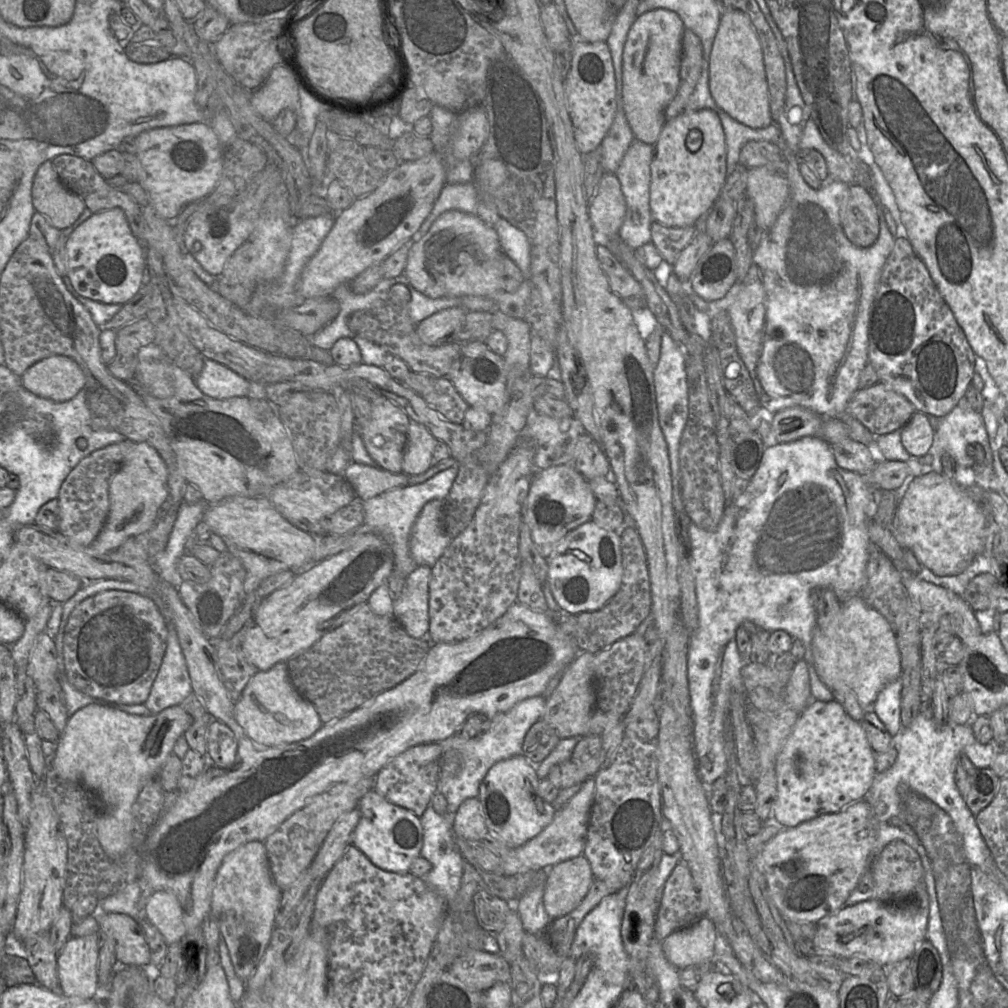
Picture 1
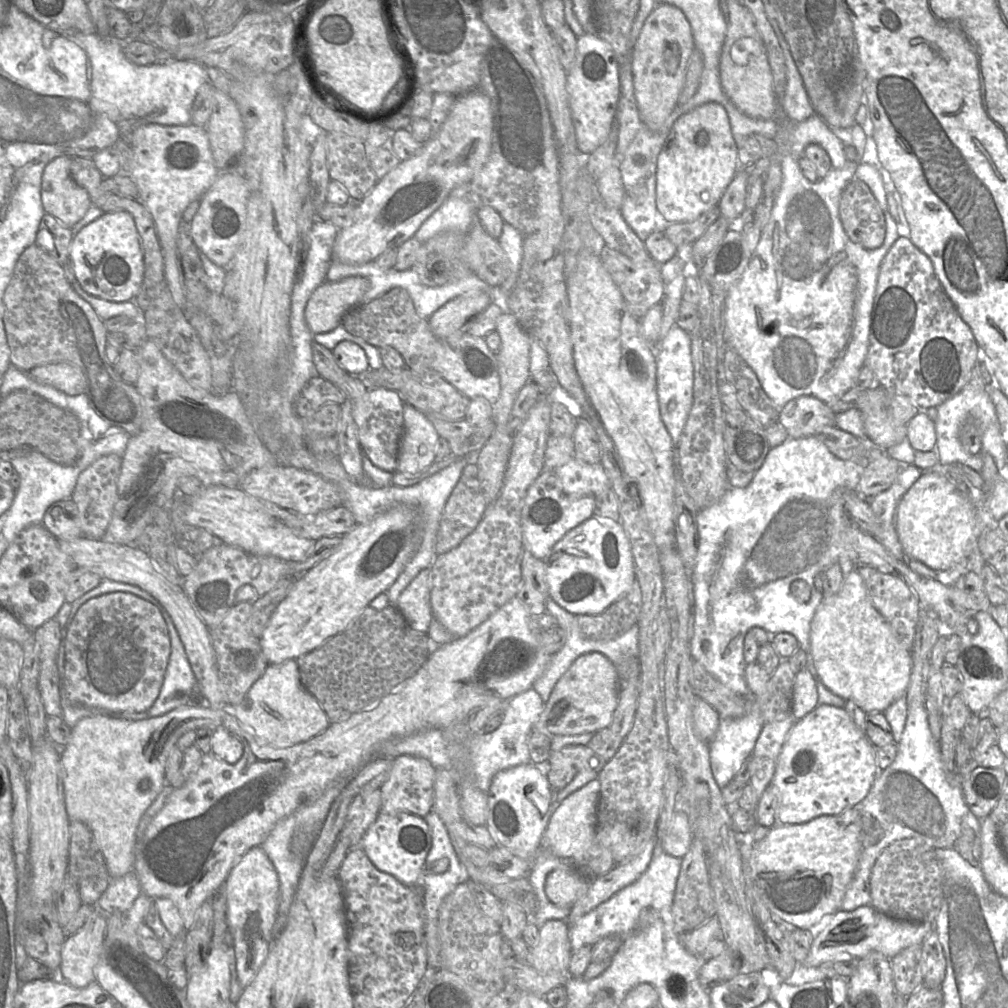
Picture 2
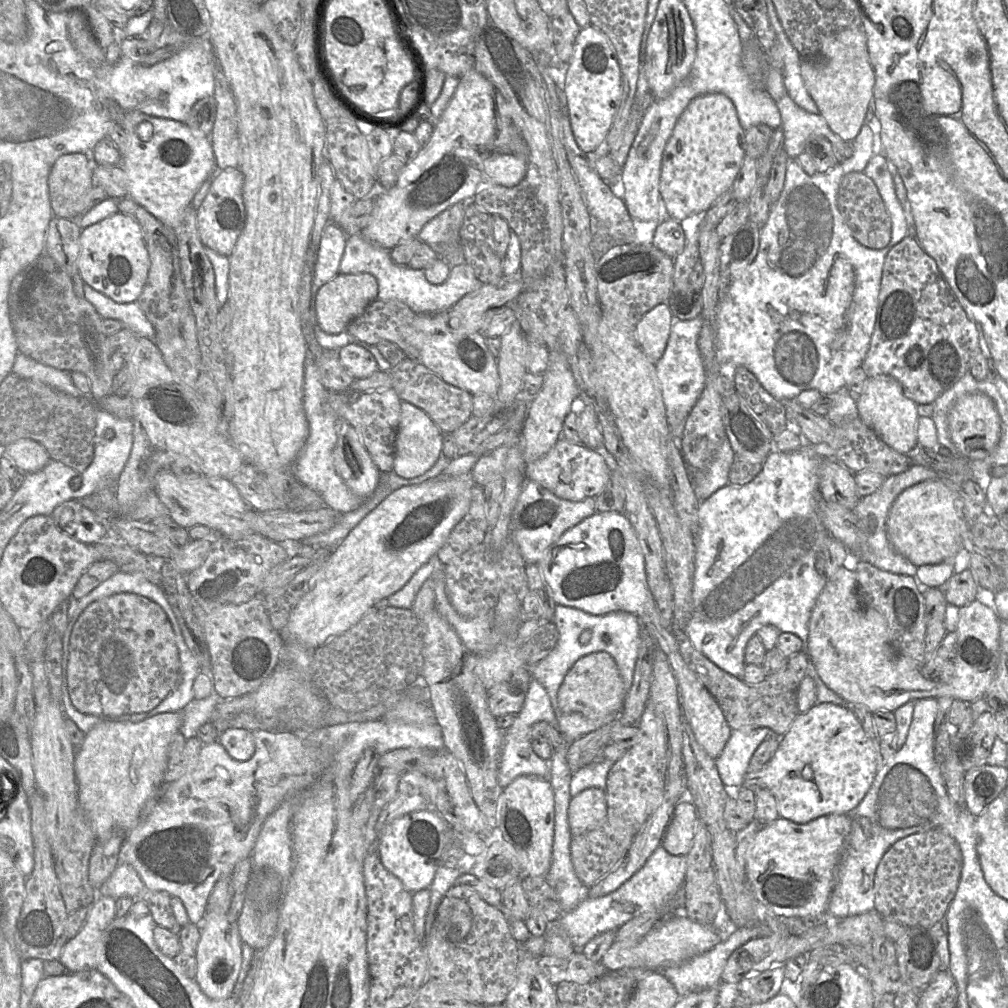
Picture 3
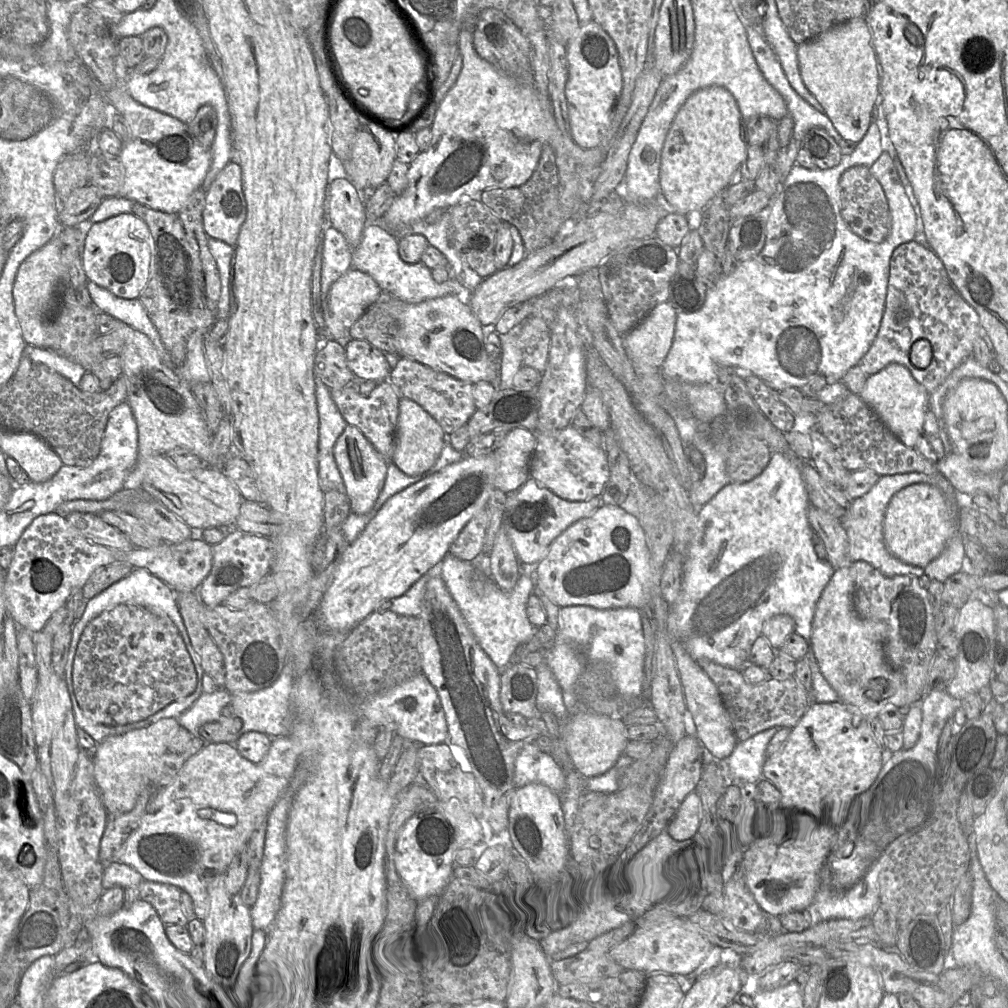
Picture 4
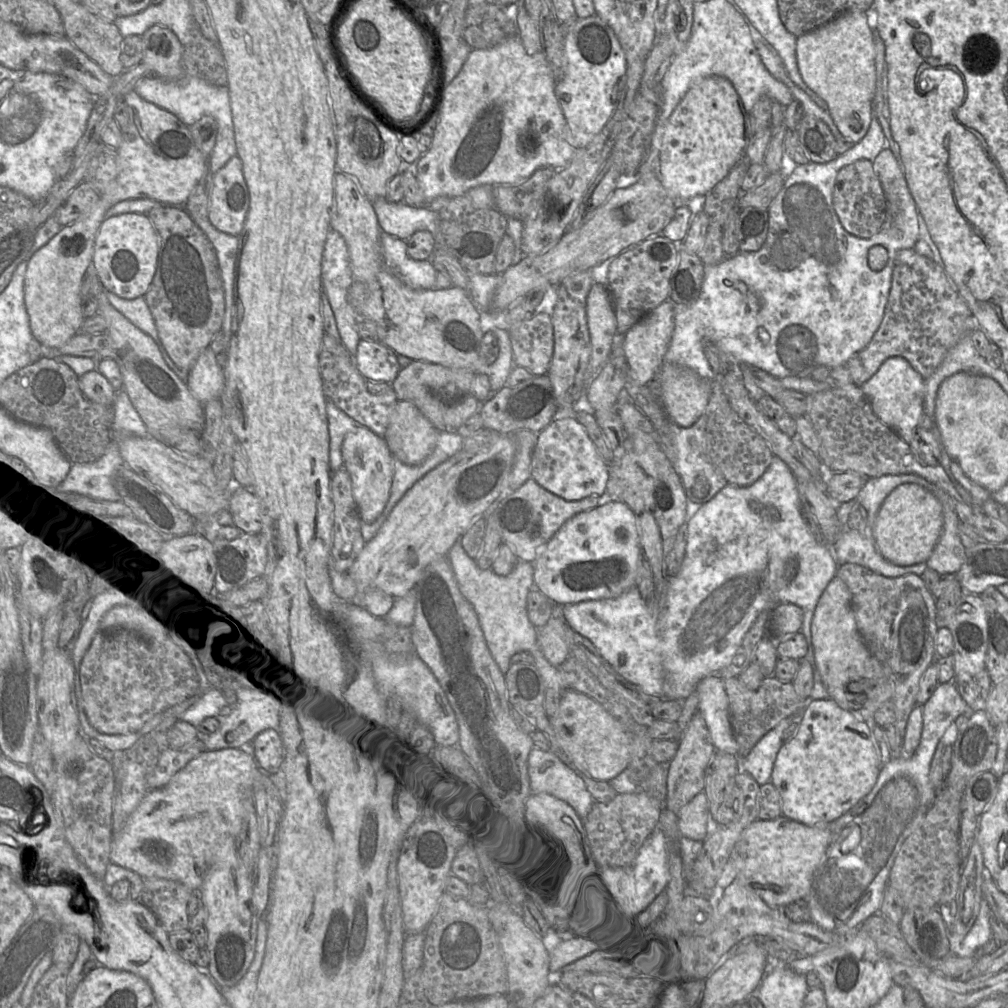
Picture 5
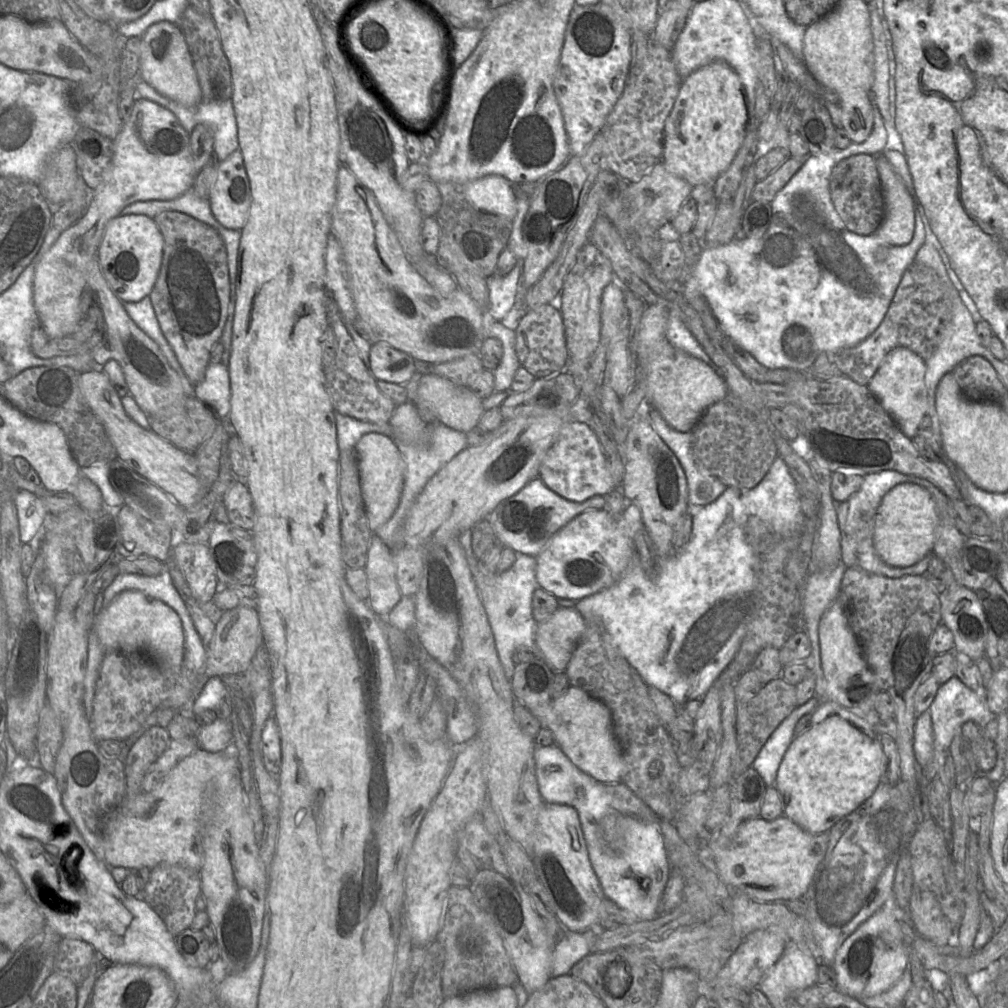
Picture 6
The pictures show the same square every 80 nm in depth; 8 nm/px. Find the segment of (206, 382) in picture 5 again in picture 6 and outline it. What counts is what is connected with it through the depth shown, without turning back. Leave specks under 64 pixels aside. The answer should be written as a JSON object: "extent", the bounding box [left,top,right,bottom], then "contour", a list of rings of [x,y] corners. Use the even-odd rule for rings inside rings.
{"extent":[194,362,231,421],"contour":[[[210,362],[204,378],[195,385],[194,396],[208,405],[221,421],[228,421],[231,390],[227,366]]]}

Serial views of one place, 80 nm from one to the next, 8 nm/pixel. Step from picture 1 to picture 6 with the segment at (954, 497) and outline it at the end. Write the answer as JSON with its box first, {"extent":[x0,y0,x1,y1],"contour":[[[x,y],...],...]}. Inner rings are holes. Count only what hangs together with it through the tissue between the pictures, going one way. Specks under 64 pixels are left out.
{"extent":[873,483,938,567],"contour":[[[902,483],[892,488],[882,499],[876,514],[873,542],[883,561],[893,567],[915,565],[932,552],[936,538],[938,513],[930,493],[914,483]]]}

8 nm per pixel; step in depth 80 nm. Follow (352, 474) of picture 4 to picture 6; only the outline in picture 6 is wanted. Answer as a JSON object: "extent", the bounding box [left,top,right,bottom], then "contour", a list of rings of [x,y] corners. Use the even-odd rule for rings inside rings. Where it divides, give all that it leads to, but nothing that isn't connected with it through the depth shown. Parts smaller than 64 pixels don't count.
{"extent":[355,433,405,533],"contour":[[[381,433],[363,435],[355,445],[355,453],[368,525],[375,533],[398,508],[404,485],[405,463],[396,441]]]}

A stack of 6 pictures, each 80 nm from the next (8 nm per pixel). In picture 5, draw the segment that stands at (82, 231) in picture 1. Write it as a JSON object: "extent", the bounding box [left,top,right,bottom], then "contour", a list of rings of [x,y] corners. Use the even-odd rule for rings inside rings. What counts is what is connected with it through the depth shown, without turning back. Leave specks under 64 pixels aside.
{"extent":[92,214,159,299],"contour":[[[146,214],[106,217],[95,238],[92,268],[105,290],[123,299],[145,295],[154,278],[159,254],[158,234]]]}

